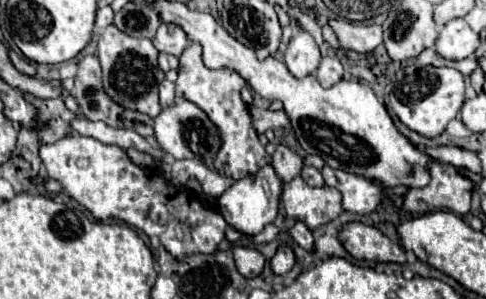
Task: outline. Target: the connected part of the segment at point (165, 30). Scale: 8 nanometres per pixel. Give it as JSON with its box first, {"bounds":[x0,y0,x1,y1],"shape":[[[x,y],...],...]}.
{"bounds":[153,24,189,56],"shape":[[[161,24],[159,30],[157,30],[157,36],[153,40],[153,46],[159,52],[181,56],[181,52],[189,46],[189,40],[187,40],[185,32],[179,26],[175,26],[175,24]]]}

